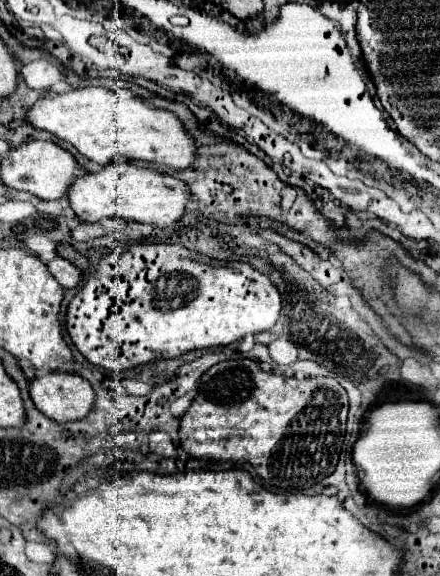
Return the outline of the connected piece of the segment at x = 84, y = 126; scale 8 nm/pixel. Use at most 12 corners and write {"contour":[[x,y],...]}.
{"contour":[[129,89],[49,93],[37,129],[97,165],[181,171],[197,143]]}

